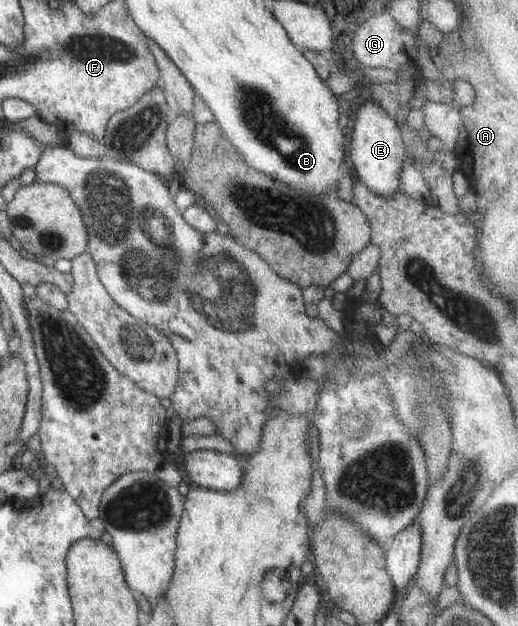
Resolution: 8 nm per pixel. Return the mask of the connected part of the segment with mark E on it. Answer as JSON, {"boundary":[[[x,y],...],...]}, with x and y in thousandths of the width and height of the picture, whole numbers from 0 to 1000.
{"boundary":[[[708,163],[693,169],[687,179],[687,192],[683,195],[683,211],[680,211],[680,224],[672,230],[672,246],[676,256],[687,272],[687,280],[699,292],[703,292],[718,307],[730,313],[749,316],[755,310],[772,304],[772,276],[780,260],[790,254],[780,252],[782,224],[780,214],[774,212],[774,203],[764,188],[755,187],[734,168],[726,163]]]}

